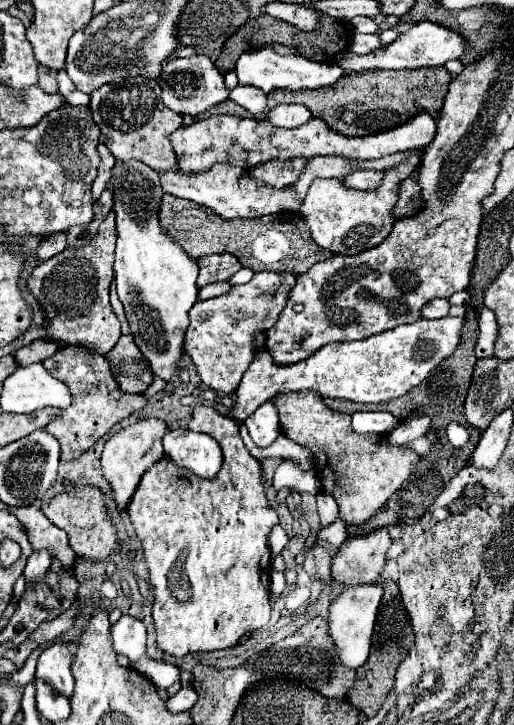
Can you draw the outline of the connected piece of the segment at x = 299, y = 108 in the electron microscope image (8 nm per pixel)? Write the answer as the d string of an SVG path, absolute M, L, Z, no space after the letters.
M280 104L266 114L266 120L274 126L300 126L311 117L310 110L302 104Z

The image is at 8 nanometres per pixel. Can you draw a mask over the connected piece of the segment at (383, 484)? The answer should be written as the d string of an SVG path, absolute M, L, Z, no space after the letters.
M298 390L298 392L282 392L280 396L272 398L272 404L278 410L280 416L280 426L282 432L312 450L316 458L316 474L320 476L322 490L324 493L332 494L340 506L340 518L352 526L352 524L362 524L366 522L372 514L378 512L380 506L386 504L386 500L410 478L418 464L418 454L412 450L406 450L402 446L390 446L386 436L382 434L356 434L352 432L351 415L330 410L324 404L324 396L316 390Z

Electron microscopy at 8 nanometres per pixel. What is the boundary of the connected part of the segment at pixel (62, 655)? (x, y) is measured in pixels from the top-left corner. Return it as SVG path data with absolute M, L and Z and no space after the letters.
M50 644L42 650L38 658L36 676L48 682L56 692L72 696L74 676L70 674L70 664L74 658L74 644Z

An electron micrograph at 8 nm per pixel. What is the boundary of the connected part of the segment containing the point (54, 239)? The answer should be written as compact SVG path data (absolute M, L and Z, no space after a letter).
M56 234L56 236L48 236L44 238L38 248L36 248L36 262L44 262L48 258L52 258L54 254L62 252L66 248L66 240L64 240L64 234Z

